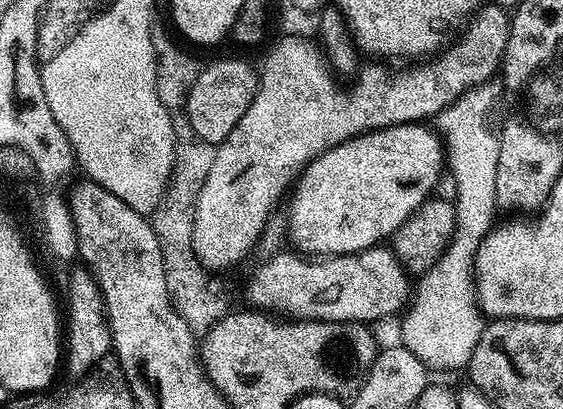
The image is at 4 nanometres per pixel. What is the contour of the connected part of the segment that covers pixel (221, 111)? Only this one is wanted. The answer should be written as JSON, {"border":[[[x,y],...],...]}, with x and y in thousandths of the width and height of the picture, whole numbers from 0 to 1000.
{"border":[[[384,147],[371,166],[357,164],[348,196],[336,213],[330,242],[334,303],[343,335],[366,350],[391,355],[405,335],[409,318],[423,308],[430,279],[455,237],[458,186],[433,147]]]}

